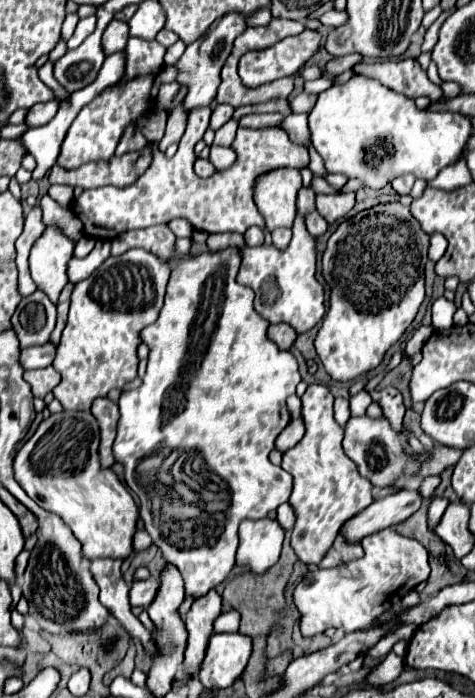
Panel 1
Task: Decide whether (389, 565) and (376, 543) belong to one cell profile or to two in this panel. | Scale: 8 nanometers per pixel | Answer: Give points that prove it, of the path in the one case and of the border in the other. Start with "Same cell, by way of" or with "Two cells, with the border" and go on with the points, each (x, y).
Same cell, by way of (379, 555)

